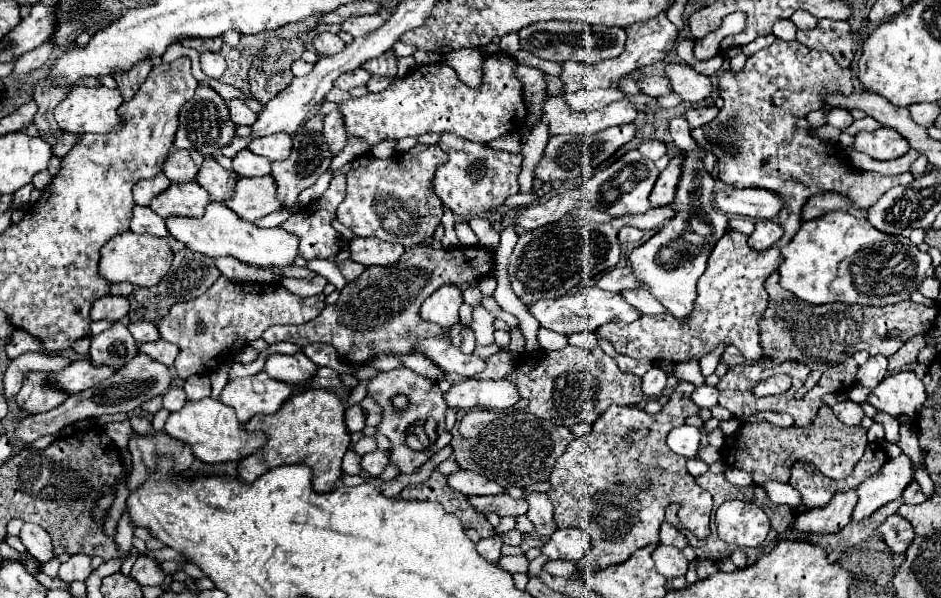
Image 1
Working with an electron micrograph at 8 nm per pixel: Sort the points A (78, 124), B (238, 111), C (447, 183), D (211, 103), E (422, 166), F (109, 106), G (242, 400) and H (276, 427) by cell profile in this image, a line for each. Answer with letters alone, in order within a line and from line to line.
A F
B
C
D
E
G
H

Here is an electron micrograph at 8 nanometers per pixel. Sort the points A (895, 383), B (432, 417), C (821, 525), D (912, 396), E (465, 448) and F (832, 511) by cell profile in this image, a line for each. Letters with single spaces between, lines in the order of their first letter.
A D
B
C F
E

